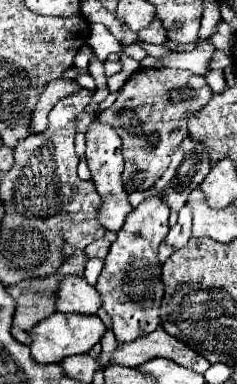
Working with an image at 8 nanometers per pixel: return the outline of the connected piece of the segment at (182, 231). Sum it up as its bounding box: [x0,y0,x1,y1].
[164,207,192,249]

